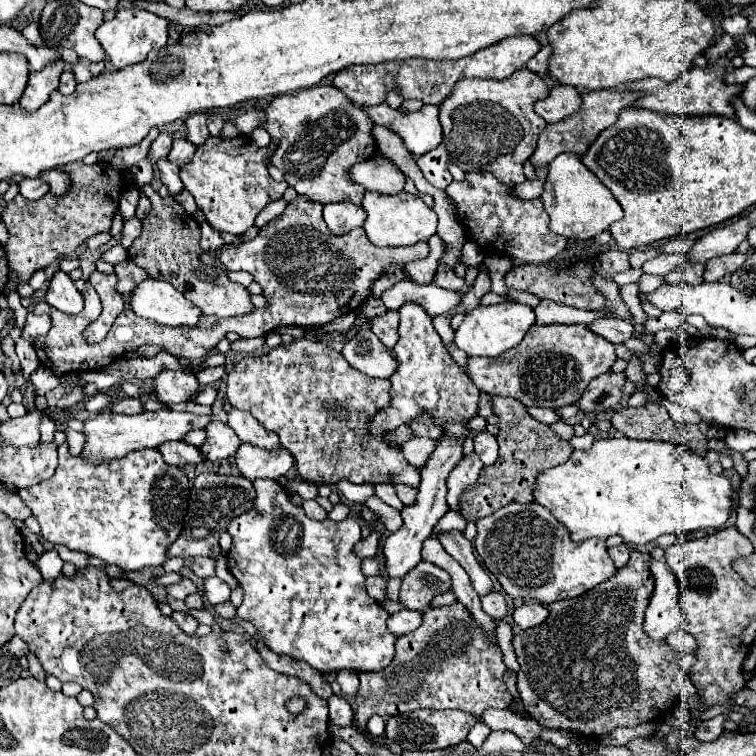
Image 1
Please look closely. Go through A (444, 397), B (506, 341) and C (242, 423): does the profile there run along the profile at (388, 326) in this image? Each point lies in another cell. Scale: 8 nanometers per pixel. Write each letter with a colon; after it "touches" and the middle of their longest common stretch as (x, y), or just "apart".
A: touches (397, 329)
B: apart
C: apart

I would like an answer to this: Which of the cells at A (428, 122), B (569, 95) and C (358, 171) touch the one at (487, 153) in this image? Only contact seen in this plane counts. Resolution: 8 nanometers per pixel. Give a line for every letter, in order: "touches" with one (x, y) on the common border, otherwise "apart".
A: touches (440, 124)
B: touches (538, 113)
C: apart

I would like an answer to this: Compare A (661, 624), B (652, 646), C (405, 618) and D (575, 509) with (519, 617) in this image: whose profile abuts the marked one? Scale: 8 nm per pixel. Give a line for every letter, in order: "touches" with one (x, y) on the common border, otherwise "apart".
A: apart
B: touches (539, 624)
C: apart
D: apart

